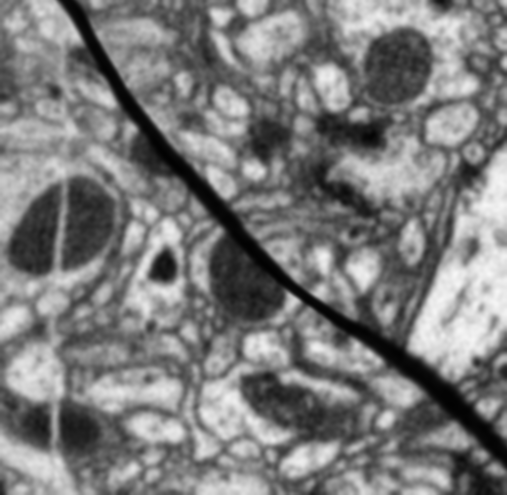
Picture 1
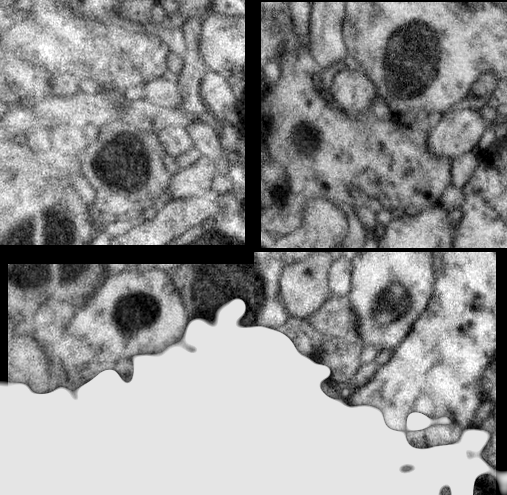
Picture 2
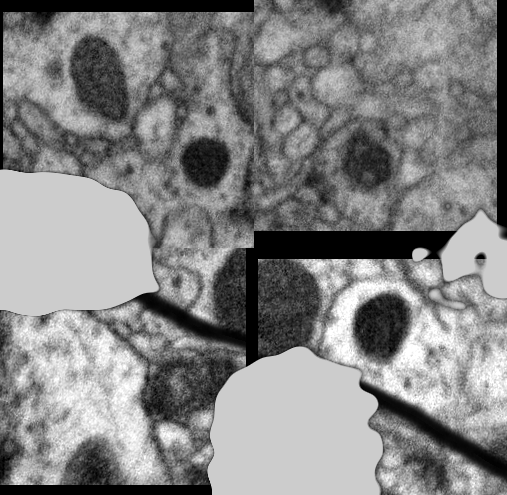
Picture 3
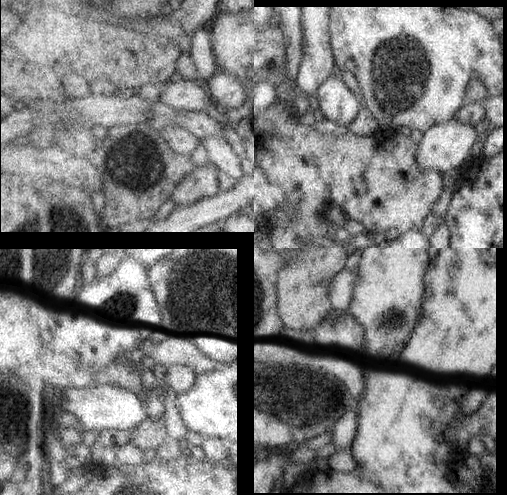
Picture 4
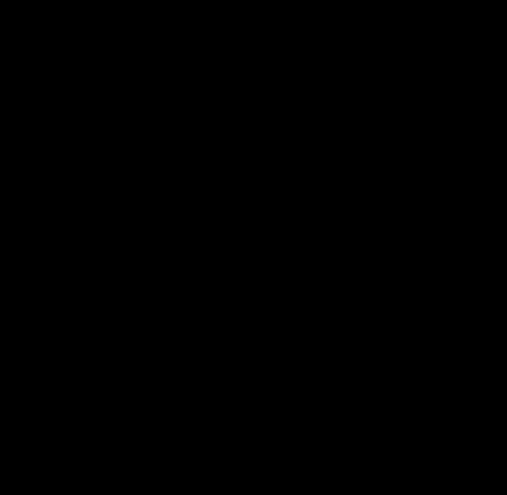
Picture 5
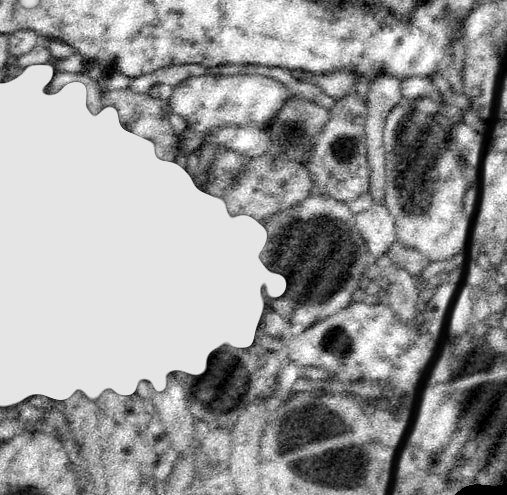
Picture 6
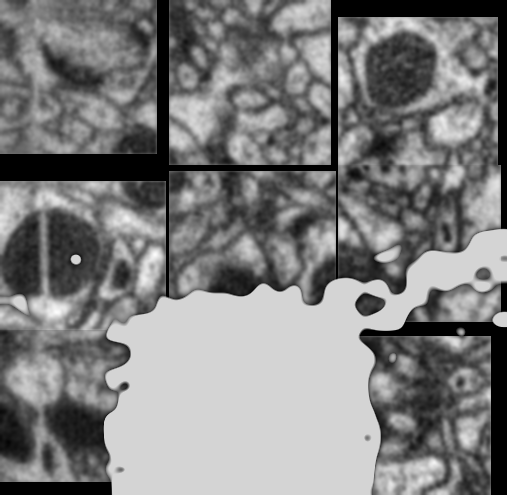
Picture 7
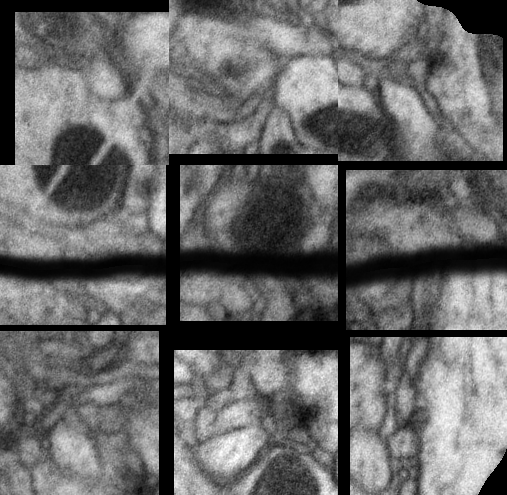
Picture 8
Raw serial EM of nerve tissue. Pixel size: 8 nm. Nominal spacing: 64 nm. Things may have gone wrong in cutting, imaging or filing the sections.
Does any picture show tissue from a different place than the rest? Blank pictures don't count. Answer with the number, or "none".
none

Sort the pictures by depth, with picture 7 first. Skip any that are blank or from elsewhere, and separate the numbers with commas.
7, 8, 1, 6, 4, 2, 3

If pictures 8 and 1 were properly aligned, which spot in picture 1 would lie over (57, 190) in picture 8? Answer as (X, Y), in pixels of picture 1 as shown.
(72, 189)

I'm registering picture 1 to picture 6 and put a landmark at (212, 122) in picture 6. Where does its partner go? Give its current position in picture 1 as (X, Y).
(378, 253)

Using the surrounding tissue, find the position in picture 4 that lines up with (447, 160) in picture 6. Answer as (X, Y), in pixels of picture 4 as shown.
(274, 430)

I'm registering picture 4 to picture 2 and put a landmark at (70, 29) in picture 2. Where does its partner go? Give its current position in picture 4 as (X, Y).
(77, 28)

